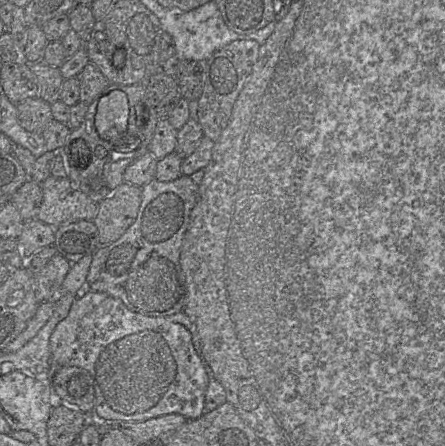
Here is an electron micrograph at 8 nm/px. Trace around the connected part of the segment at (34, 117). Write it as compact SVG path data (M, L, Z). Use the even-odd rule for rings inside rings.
M40 97L19 102L17 114L21 126L32 133L43 133L53 120L51 104Z

